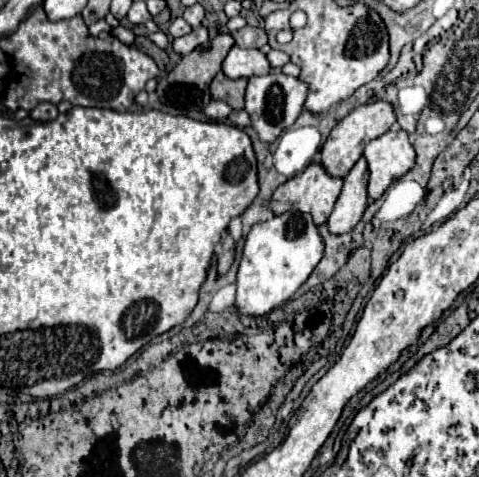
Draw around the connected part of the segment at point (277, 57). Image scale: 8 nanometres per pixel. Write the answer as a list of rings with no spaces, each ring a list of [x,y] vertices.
[[[271,50],[271,52],[267,54],[267,60],[269,60],[271,68],[281,68],[283,64],[289,62],[289,56],[287,56],[285,52],[281,52],[281,50]]]

